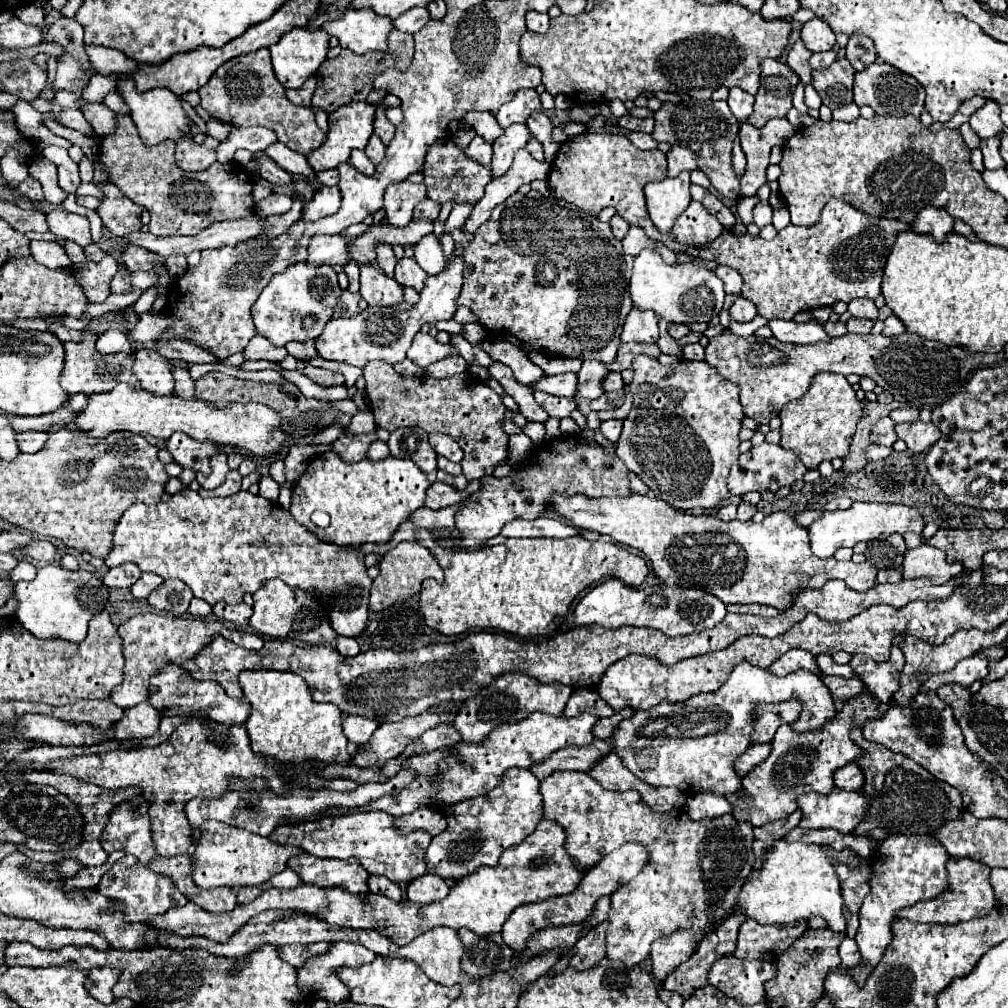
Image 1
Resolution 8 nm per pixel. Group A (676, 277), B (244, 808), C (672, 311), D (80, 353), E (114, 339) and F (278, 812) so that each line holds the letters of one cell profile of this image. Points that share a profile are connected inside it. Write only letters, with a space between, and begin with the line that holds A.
A C
B F
D
E

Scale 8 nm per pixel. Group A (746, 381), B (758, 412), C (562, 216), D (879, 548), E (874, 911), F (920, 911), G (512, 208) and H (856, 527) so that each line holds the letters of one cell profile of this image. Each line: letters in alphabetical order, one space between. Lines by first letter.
A B
C G
D
E
F
H

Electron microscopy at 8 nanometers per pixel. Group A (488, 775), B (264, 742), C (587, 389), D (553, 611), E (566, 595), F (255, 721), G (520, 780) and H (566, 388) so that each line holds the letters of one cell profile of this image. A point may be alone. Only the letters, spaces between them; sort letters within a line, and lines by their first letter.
A
B F
C
D E
G
H

